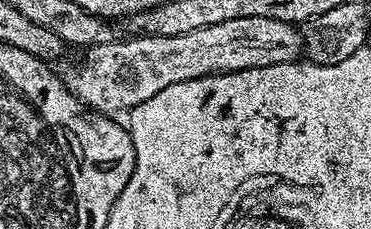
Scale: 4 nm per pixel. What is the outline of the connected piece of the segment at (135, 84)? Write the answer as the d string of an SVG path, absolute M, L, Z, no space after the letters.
M233 18L230 22L217 22L217 26L205 26L197 30L189 30L185 34L177 34L176 36L137 36L132 35L131 40L112 39L110 44L92 44L86 49L87 52L83 56L83 61L76 68L71 68L65 75L65 83L67 89L78 98L79 103L86 106L90 111L97 112L105 116L114 117L115 112L130 113L132 108L136 108L138 104L144 104L146 100L151 100L153 94L161 94L161 90L165 90L165 86L173 86L177 82L189 82L193 78L201 78L202 76L214 76L224 72L240 72L241 70L249 70L250 68L272 68L278 64L296 63L304 55L303 50L303 34L296 25L289 22L281 22L277 18Z

